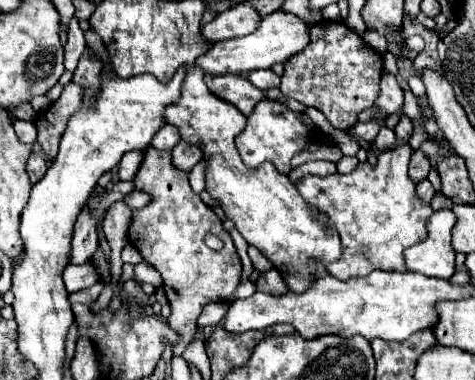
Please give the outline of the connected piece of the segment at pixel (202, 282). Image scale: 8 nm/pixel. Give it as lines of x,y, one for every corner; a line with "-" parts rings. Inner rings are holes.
149,146
145,150
143,162
133,178
133,190
139,192
147,192
151,196
149,204
145,204
139,210
133,210
133,218
129,224
129,242
141,252
141,256
145,258
147,264
151,264
153,268
159,270
159,274
163,276
163,286
165,286
165,294
169,298
169,306
171,306
171,314
167,318
167,324
179,332
181,340
179,344
173,348
175,356
181,356
183,350
187,348
187,344
195,338
195,324
197,324
197,316
199,312
209,304
209,302
229,302
231,296
235,294
237,286
241,284
243,278
243,266
241,260
237,256
235,244
229,236
229,232
221,226
219,216
205,206
205,202
199,198
199,194
195,194
189,186
189,172
185,170
177,170
171,162
171,152
169,150
155,150
153,146
-
207,234
215,234
217,238
223,240
223,248
221,250
211,250
205,244
205,236

